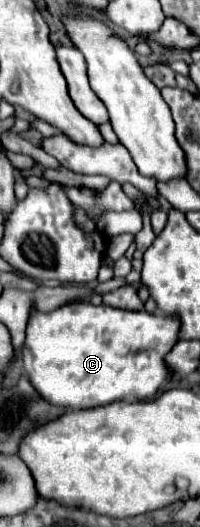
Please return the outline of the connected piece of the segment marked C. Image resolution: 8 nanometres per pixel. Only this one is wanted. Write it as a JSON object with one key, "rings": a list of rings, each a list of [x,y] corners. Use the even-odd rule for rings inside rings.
{"rings":[[[88,302],[64,304],[50,314],[34,312],[26,330],[26,344],[22,350],[24,372],[44,400],[62,408],[90,408],[104,406],[116,400],[146,400],[152,398],[170,378],[166,354],[178,342],[180,318],[168,314],[150,314],[146,310],[118,310],[106,304],[94,306]]]}

